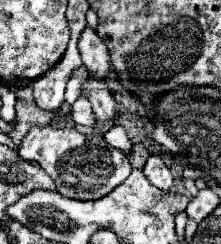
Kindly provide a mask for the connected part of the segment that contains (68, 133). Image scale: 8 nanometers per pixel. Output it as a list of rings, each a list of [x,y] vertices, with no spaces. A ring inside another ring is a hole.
[[[30,126],[18,152],[26,162],[40,164],[50,178],[60,184],[60,194],[74,200],[100,200],[108,196],[132,170],[128,158],[118,148],[112,148],[102,136],[86,136],[74,128]]]

